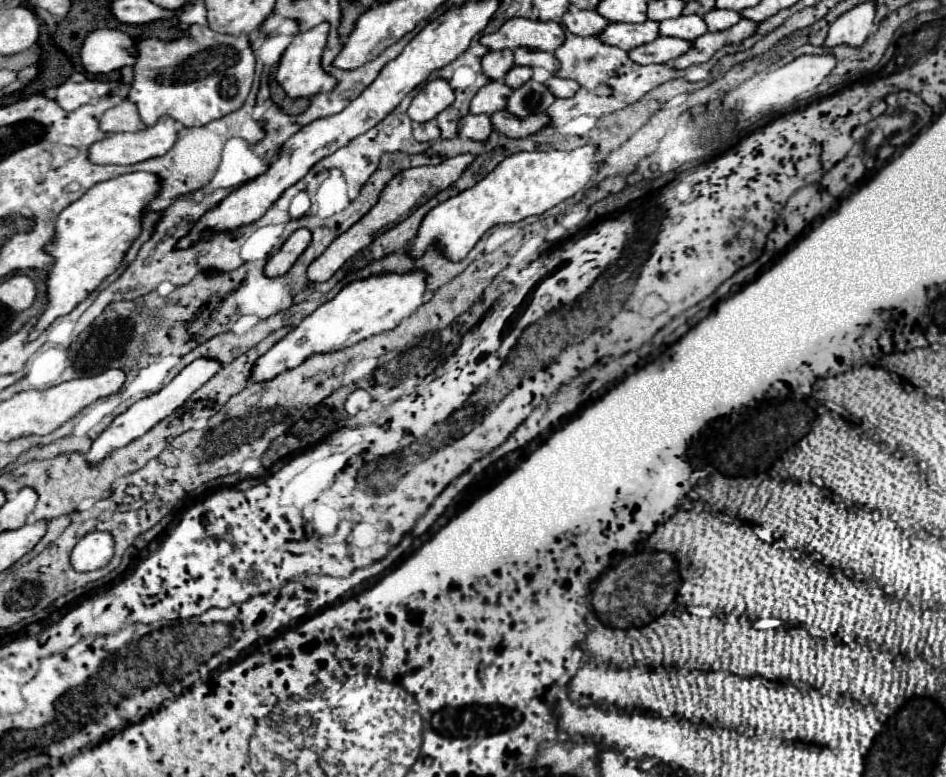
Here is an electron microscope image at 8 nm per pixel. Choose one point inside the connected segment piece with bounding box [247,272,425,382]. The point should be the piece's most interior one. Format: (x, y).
(362, 309)

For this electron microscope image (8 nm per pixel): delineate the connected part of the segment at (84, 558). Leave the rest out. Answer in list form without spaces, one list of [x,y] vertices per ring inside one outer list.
[[[91,532],[83,536],[71,554],[71,566],[77,572],[91,572],[103,568],[113,558],[113,536],[107,532]]]

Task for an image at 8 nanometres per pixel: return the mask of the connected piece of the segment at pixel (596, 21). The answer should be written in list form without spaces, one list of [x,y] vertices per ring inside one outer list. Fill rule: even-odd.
[[[571,6],[569,12],[563,16],[563,24],[567,26],[571,34],[599,36],[607,28],[609,20],[603,18],[597,10],[581,10],[581,8]]]

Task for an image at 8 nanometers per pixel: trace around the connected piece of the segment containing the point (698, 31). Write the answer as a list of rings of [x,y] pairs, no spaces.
[[[691,14],[691,16],[679,16],[679,18],[671,18],[671,20],[663,20],[659,34],[661,36],[675,36],[675,38],[683,38],[683,40],[697,40],[699,36],[703,36],[707,32],[707,24],[703,22],[703,18],[699,14]]]

